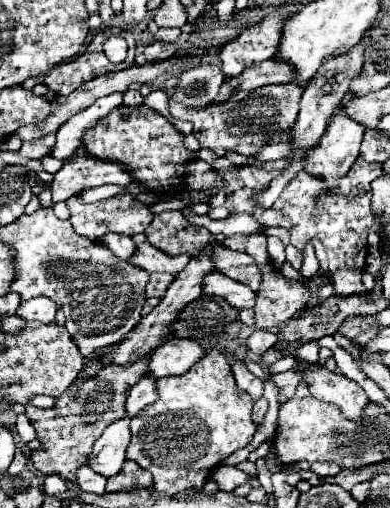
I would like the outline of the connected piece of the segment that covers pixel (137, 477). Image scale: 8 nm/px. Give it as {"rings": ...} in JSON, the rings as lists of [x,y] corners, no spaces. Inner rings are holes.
{"rings":[[[125,462],[117,476],[107,480],[107,492],[127,492],[129,488],[151,488],[151,476],[135,462]]]}

